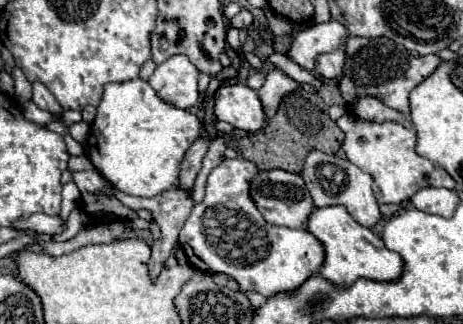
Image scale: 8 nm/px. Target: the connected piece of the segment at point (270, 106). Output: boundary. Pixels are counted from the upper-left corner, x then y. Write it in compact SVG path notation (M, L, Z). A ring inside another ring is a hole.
M271 70L267 74L267 80L263 84L261 90L257 90L261 102L263 102L263 108L265 108L265 114L267 118L273 118L273 114L277 112L279 108L279 102L285 94L293 92L295 88L299 88L299 82L295 82L291 76L287 76L283 70Z

